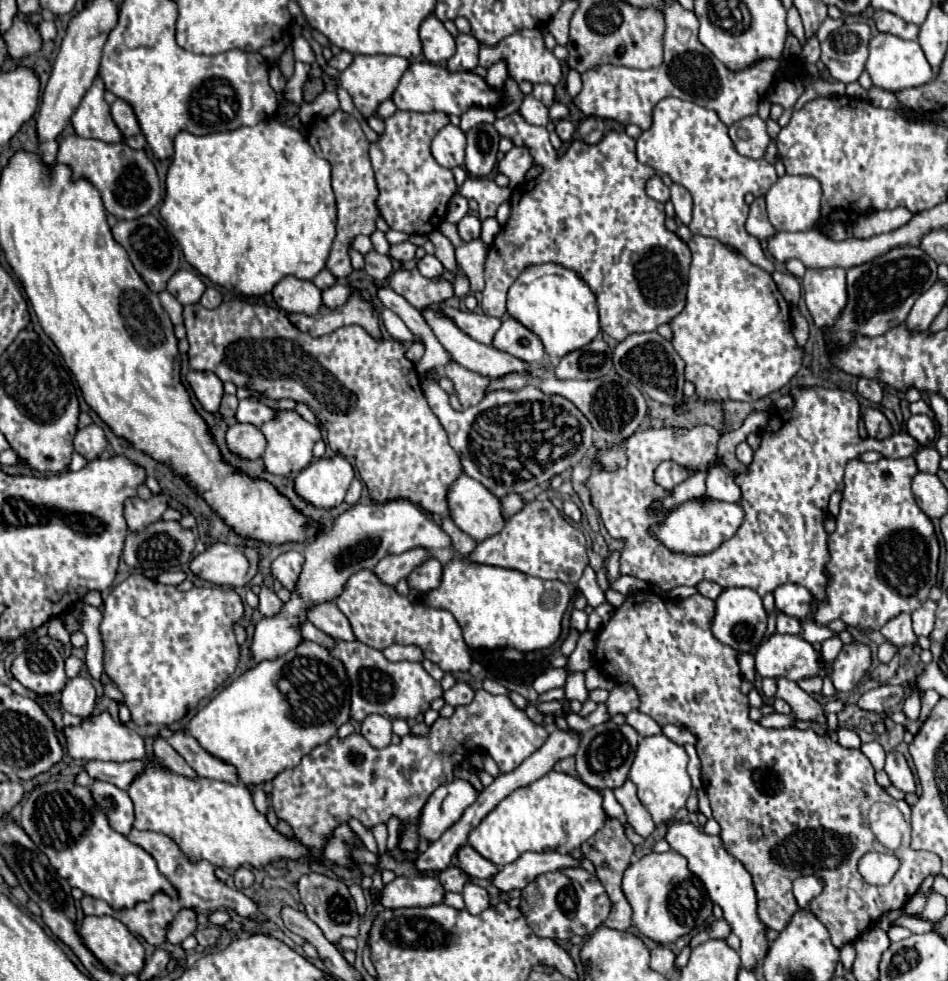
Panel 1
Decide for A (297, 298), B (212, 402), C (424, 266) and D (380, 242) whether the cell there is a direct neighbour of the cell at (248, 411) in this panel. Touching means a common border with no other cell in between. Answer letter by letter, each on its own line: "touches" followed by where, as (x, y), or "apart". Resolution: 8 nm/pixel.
A: apart
B: apart
C: apart
D: apart

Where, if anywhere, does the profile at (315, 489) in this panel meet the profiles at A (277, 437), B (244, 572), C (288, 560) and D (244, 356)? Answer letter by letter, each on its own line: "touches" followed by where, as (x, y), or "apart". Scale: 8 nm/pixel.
A: touches (305, 467)
B: apart
C: apart
D: touches (343, 456)

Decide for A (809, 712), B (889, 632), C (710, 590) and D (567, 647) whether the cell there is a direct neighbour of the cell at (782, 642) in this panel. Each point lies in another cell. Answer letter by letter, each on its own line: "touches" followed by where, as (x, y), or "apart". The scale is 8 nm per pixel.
A: touches (787, 678)
B: apart
C: apart
D: apart

